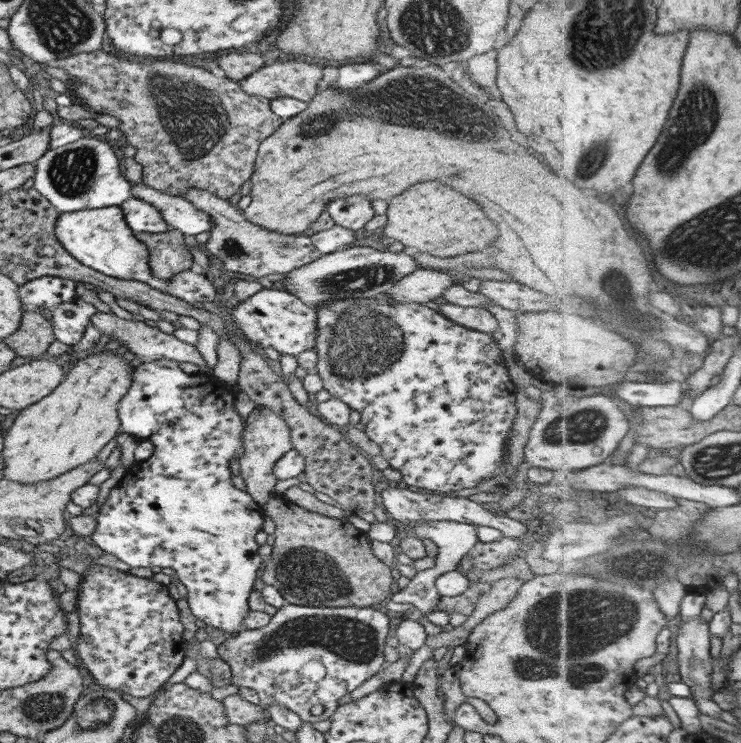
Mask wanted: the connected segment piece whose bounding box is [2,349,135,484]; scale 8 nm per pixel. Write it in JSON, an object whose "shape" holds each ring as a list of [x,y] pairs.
{"shape":[[[104,349],[73,363],[66,369],[64,380],[44,399],[23,408],[8,429],[3,444],[4,479],[23,484],[34,484],[41,480],[56,478],[73,468],[94,460],[100,450],[121,430],[118,418],[119,400],[132,384],[133,362],[121,361],[123,351],[106,353]]]}

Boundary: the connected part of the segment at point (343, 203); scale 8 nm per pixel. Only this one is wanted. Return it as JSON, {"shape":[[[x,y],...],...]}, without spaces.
{"shape":[[[361,194],[341,196],[330,202],[325,211],[330,214],[336,225],[354,231],[364,227],[374,218],[372,200]]]}

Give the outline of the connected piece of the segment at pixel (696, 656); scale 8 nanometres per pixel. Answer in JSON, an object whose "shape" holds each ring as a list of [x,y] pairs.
{"shape":[[[702,618],[696,620],[683,620],[680,624],[681,629],[678,633],[678,647],[680,666],[677,674],[681,679],[690,686],[693,686],[694,696],[699,703],[701,711],[708,716],[714,718],[722,718],[724,716],[724,708],[716,703],[716,692],[712,686],[714,684],[715,666],[712,658],[712,635],[711,623],[706,623]]]}

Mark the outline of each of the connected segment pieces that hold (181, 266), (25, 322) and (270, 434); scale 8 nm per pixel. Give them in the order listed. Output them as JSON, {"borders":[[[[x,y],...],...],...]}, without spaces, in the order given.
{"borders":[[[[176,229],[161,233],[135,233],[149,250],[151,273],[167,281],[183,270],[196,269],[191,249],[184,243],[183,232]]],[[[39,310],[22,315],[18,330],[3,338],[3,341],[17,356],[36,357],[46,353],[48,346],[55,340],[49,315]]],[[[257,405],[247,416],[243,430],[244,452],[239,457],[240,476],[243,476],[247,489],[245,490],[262,509],[266,500],[274,493],[273,487],[278,481],[273,475],[273,464],[293,448],[289,426],[268,407]]]]}

